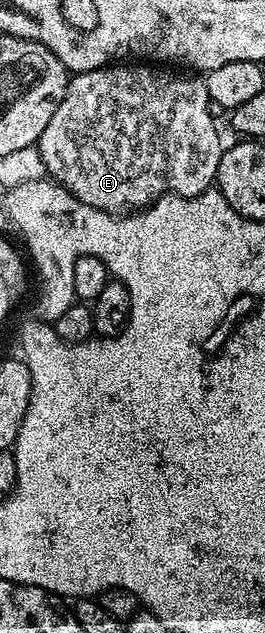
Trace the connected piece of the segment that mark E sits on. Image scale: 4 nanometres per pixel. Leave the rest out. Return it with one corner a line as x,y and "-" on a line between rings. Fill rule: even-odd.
114,63
106,65
103,69
92,69
86,73
72,74
67,91
63,95
63,103
59,103
55,115
51,115
51,123
47,123
43,135
35,146
43,161
46,174
58,185
63,186
68,193
75,195
75,199
87,203
87,207
91,207
94,211
107,211
118,215
143,210
166,194
175,197
197,197
204,193
217,180
217,168
223,152
217,134
219,125
217,121
213,122
214,110
211,108
204,76
185,75
189,77
180,77
177,73
180,72
170,71
165,67
154,67
149,63

